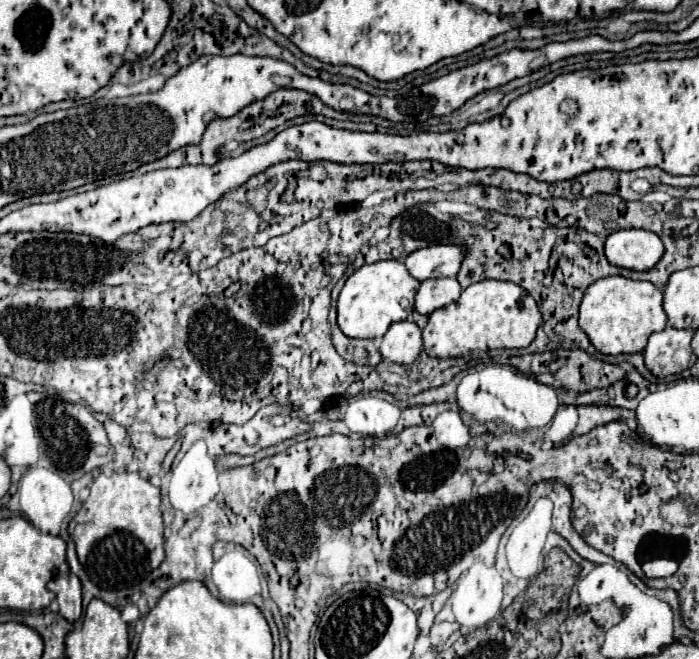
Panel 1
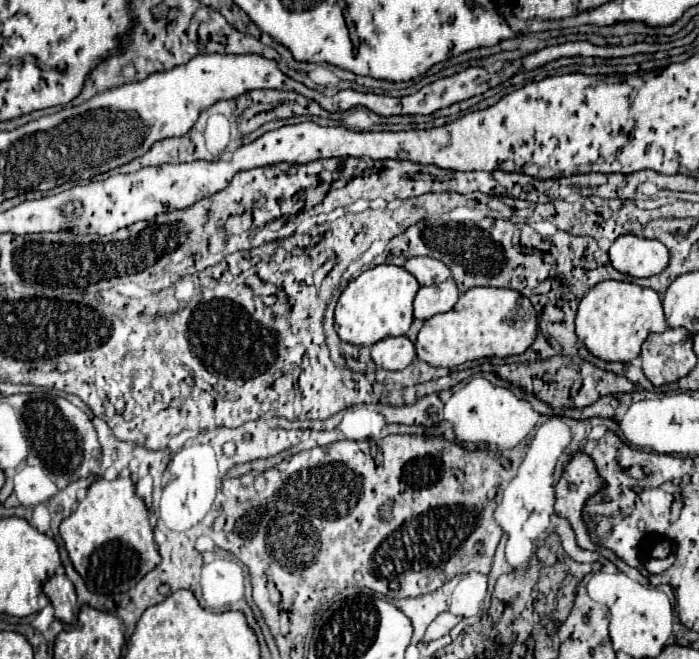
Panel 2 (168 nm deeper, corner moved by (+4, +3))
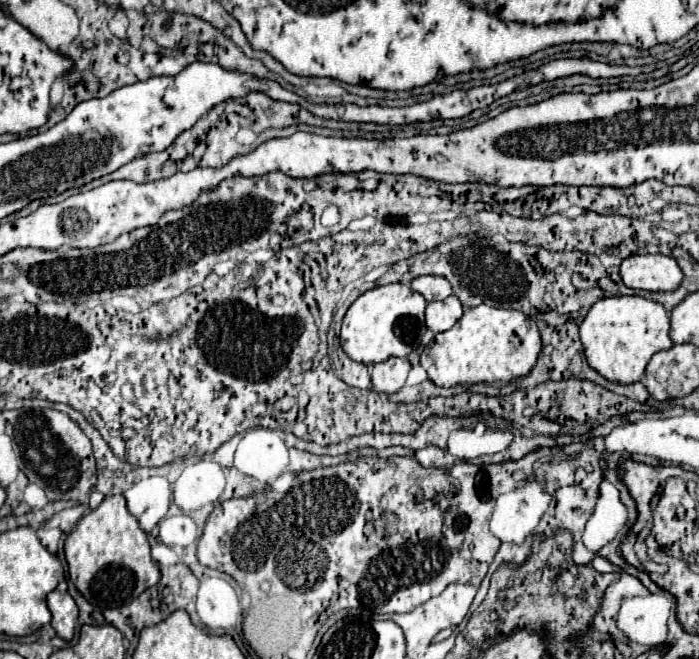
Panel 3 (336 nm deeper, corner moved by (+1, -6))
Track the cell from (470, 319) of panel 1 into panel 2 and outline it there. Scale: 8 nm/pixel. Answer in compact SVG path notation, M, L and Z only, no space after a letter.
M472 288L460 296L454 312L428 318L416 340L420 360L436 368L452 368L478 358L506 358L524 354L538 332L538 318L528 298L508 288Z

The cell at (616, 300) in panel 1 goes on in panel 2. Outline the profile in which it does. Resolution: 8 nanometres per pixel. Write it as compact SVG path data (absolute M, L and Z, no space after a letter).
M598 282L580 300L576 316L578 340L604 362L632 362L636 356L640 356L640 348L648 334L664 332L666 328L668 324L664 320L660 294L632 282Z

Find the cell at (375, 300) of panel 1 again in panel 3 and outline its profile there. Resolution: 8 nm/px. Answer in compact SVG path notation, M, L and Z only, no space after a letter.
M389 283L365 291L347 309L341 323L341 347L359 363L381 363L389 357L407 357L415 347L421 345L421 337L427 331L425 311L427 301L405 283Z

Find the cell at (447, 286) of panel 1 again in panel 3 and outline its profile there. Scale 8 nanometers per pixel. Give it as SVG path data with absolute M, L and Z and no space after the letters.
M449 295L443 301L431 301L425 309L425 325L433 333L441 333L451 329L463 315L461 303L455 295Z

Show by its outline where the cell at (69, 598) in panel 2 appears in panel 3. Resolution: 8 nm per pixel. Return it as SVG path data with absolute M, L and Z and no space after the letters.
M51 591L47 595L47 605L49 611L53 615L51 625L57 631L59 637L63 637L65 641L73 639L73 629L77 623L77 605L73 601L73 597L67 591Z

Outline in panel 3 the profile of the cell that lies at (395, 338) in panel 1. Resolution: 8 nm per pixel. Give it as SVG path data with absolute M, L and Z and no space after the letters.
M389 357L387 361L375 363L371 369L373 389L383 395L399 391L405 385L409 369L411 363L407 361L407 357Z

